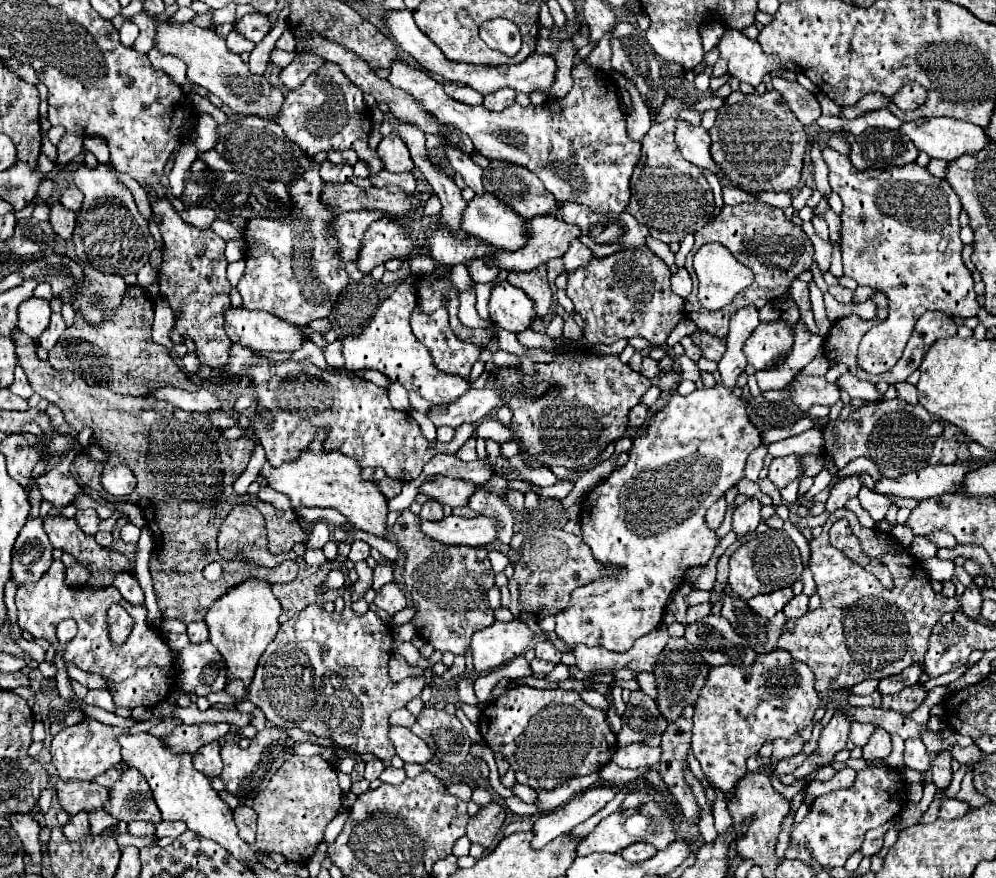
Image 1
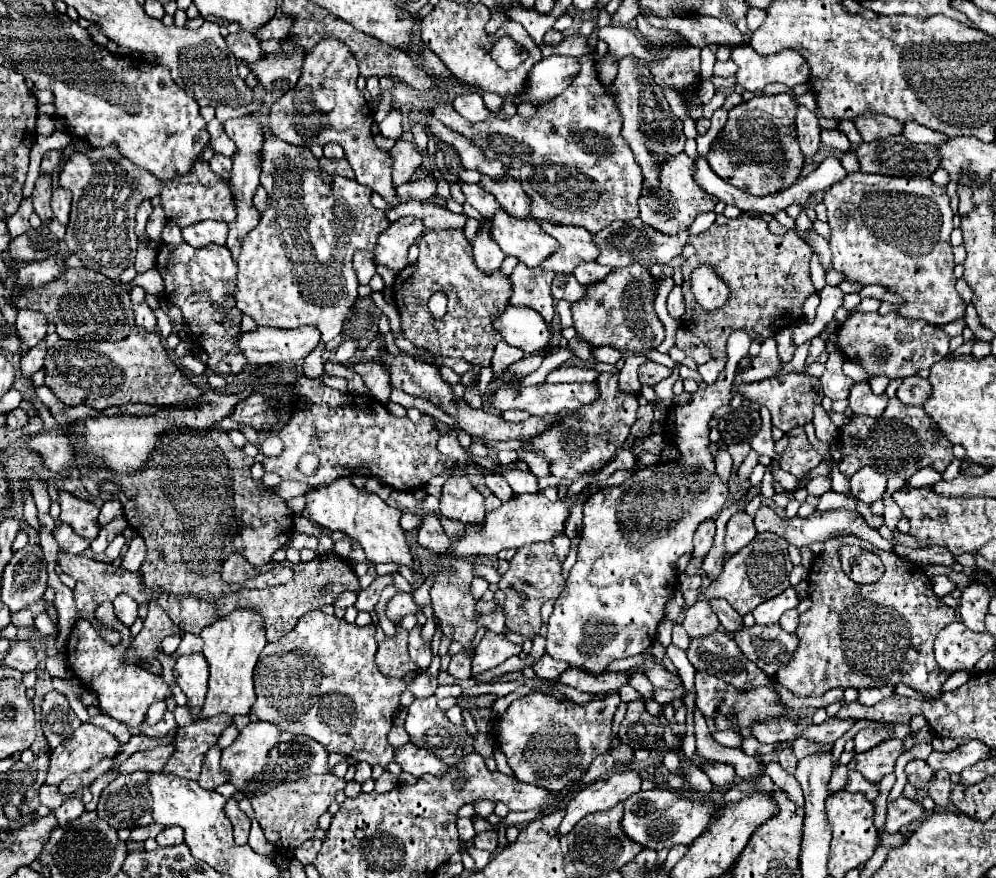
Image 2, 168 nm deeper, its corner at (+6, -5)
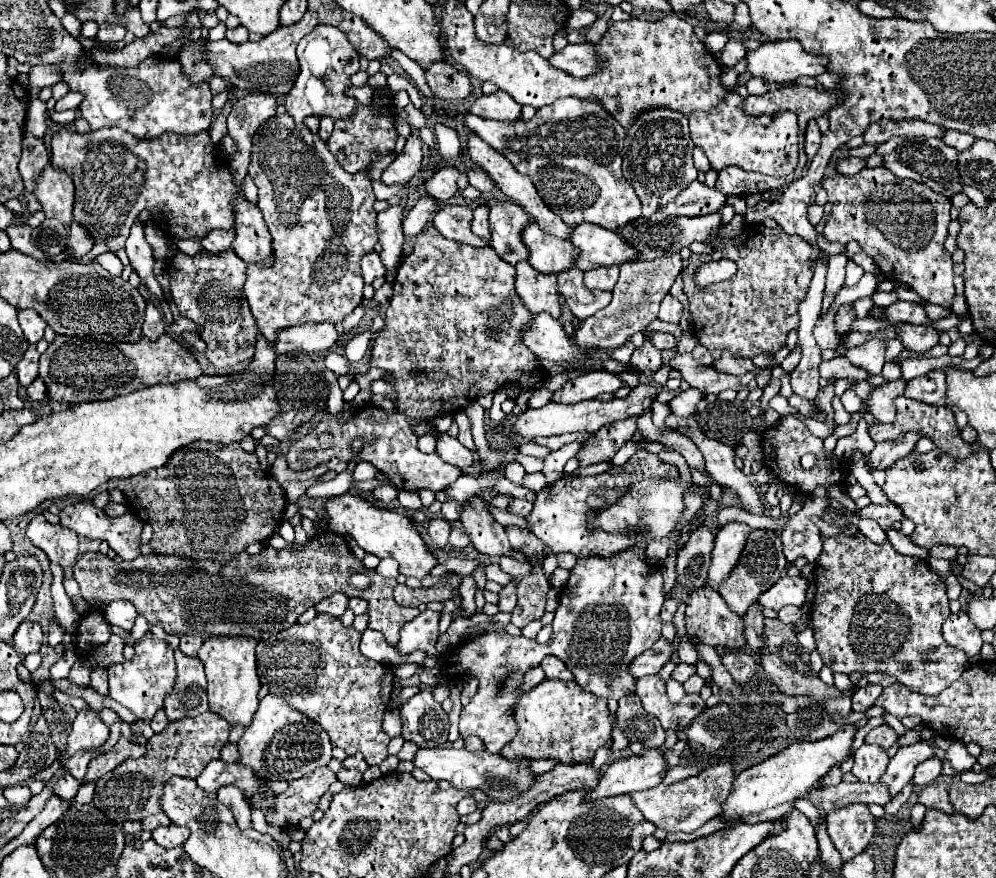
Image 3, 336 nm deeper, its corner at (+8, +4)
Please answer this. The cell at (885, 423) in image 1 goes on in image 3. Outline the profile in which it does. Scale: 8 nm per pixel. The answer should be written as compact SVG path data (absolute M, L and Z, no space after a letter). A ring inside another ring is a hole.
M898 396L894 400L894 406L896 406L896 420L894 422L890 422L890 424L868 424L868 434L872 436L872 440L876 444L886 442L886 440L896 440L896 438L900 438L908 432L918 432L920 436L930 438L944 454L952 456L956 462L962 462L964 458L970 456L972 448L970 448L970 444L966 444L960 438L960 430L956 428L954 414L948 408L930 406L930 404L924 404L924 402L918 402L918 400L910 400L906 396Z

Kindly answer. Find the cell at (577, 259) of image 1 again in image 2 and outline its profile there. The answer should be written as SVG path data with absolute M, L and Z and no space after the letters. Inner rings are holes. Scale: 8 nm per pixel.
M582 263L576 267L574 271L574 277L584 285L592 285L592 283L600 283L600 279L604 279L608 275L608 271L612 271L610 267L604 267L604 265L598 265L598 263Z

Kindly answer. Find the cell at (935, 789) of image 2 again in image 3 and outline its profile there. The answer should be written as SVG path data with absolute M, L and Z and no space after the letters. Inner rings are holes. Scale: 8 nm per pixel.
M936 782L930 784L930 786L926 786L926 788L920 792L918 802L922 802L926 808L944 810L946 814L952 814L952 812L954 812L954 808L952 808L952 804L950 804L950 800L948 800L946 788L940 786L940 784L936 784Z

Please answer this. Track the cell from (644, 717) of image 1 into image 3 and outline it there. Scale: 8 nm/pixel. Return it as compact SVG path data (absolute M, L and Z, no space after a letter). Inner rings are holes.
M634 692L618 700L616 716L620 730L630 742L642 742L644 748L660 748L664 744L664 728L642 708L642 702Z

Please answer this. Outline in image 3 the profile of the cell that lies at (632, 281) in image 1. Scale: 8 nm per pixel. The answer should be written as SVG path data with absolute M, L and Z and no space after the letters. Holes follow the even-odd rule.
M644 330L644 336L648 342L652 342L652 346L656 346L658 350L664 350L664 348L676 348L676 340L672 334L666 334L666 332L648 332Z

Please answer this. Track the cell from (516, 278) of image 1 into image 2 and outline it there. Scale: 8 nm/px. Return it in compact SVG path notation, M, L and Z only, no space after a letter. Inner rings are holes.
M518 263L518 267L510 275L510 279L514 285L510 305L530 307L530 309L538 311L546 323L552 323L554 311L552 311L550 285L552 285L554 273L542 271L540 267L528 269L524 263Z

